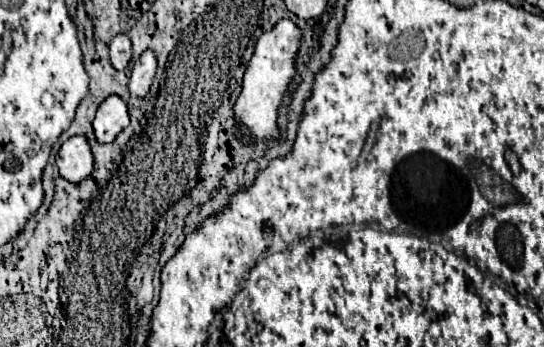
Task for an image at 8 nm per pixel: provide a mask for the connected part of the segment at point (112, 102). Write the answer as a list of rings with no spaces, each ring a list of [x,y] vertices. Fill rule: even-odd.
[[[110,95],[102,101],[92,121],[94,135],[98,143],[112,143],[114,137],[130,123],[128,109],[118,95]]]

